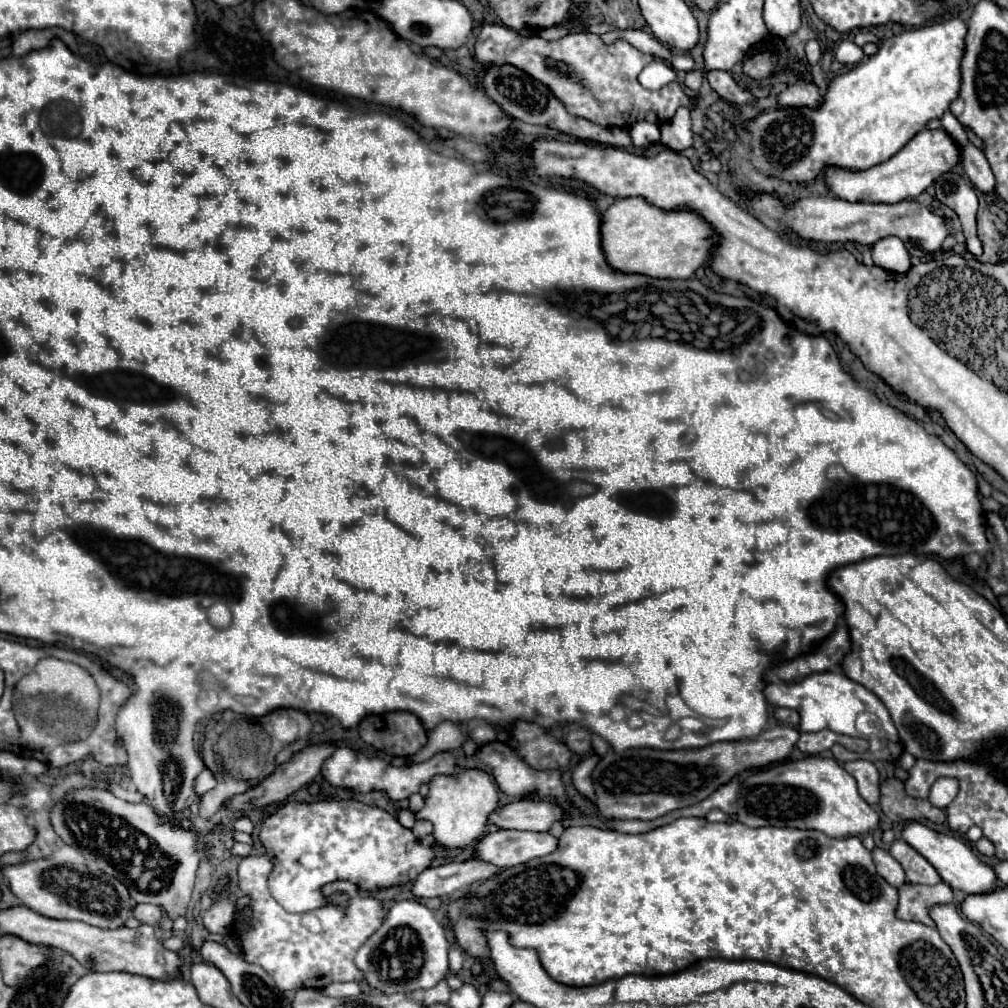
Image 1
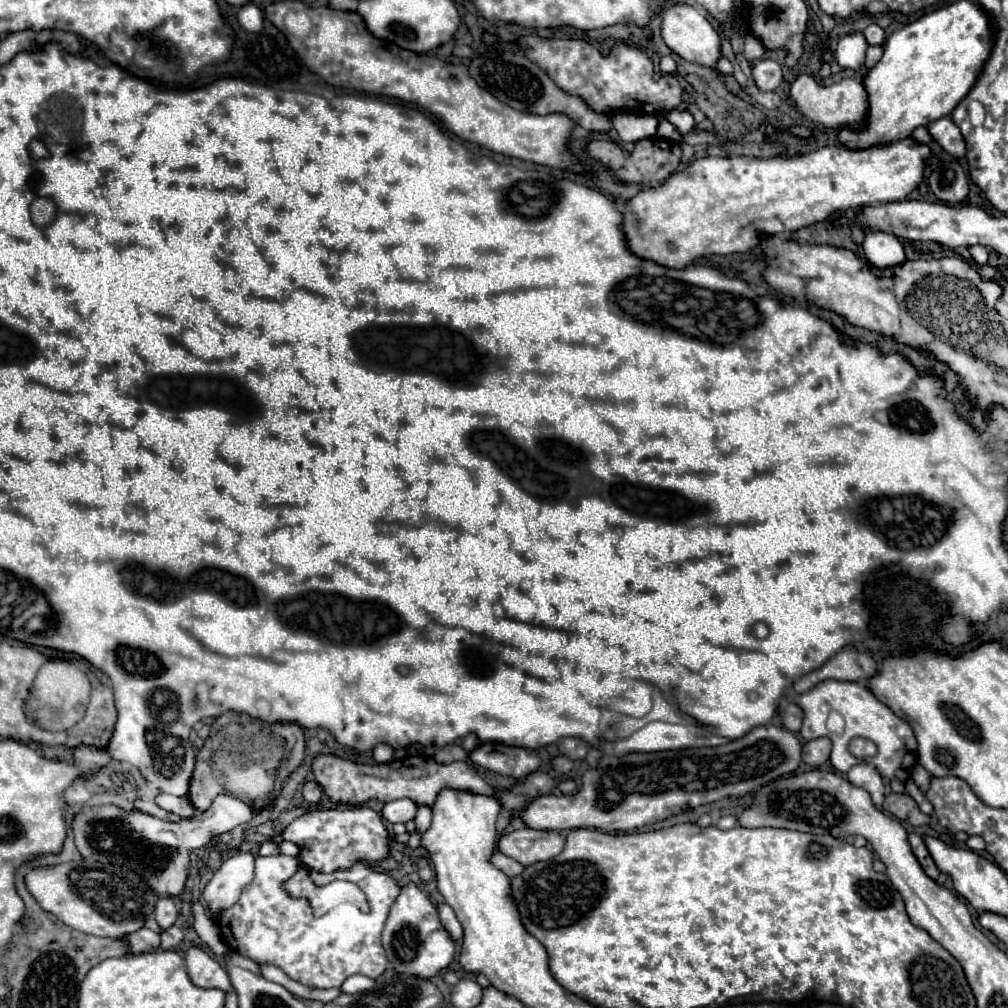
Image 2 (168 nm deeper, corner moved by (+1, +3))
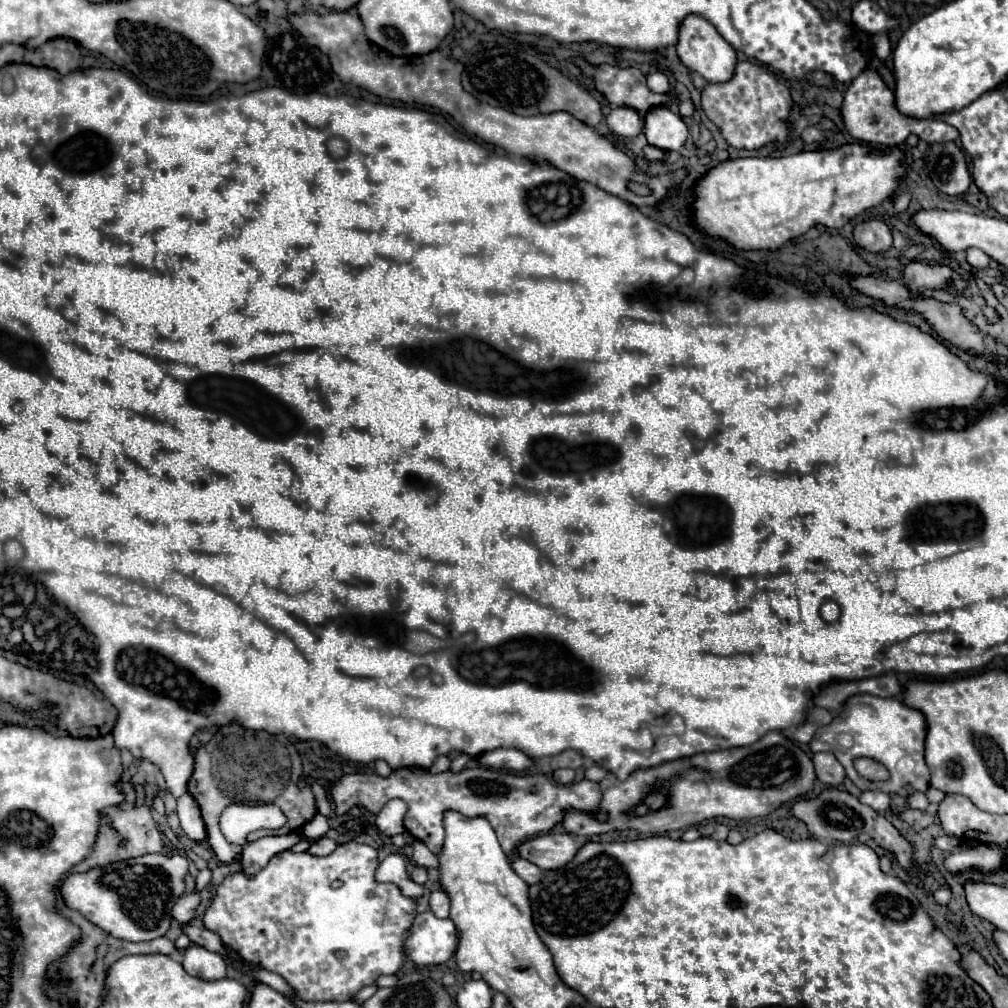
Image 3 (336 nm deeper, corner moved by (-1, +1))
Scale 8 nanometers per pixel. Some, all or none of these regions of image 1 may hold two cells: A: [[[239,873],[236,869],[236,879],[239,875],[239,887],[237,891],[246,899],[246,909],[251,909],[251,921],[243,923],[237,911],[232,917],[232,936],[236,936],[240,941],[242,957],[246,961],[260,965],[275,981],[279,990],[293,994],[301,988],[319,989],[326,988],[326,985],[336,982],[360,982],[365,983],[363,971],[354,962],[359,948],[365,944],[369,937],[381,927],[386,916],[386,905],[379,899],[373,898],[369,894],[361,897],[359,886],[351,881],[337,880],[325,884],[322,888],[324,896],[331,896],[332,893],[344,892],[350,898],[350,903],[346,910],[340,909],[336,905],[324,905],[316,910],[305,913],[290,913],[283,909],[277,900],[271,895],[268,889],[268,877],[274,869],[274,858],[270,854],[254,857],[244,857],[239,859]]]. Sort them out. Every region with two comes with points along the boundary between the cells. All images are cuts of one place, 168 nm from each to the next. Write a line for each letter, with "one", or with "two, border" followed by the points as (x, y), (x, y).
A: one

